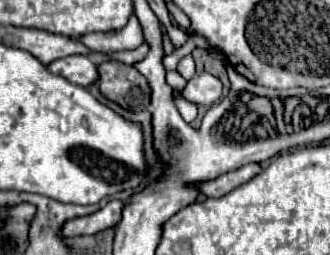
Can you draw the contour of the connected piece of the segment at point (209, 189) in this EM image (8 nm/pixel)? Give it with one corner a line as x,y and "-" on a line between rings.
249,163
249,165
245,165
245,167
237,169
237,171
229,171
225,175
221,175
221,177
217,177
217,179
213,179
209,183
201,183
197,187
207,197
223,197
229,191
233,191
235,187
251,181
259,173
261,173
261,165
259,163

